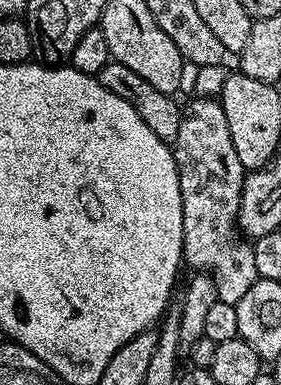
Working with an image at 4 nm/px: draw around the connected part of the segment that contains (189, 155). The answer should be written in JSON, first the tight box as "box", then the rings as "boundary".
{"box":[173,97,260,305],"boundary":[[[198,97],[190,106],[185,106],[180,123],[180,135],[173,150],[182,196],[182,260],[187,266],[191,265],[191,270],[210,275],[216,283],[218,300],[238,305],[240,299],[248,295],[252,283],[256,283],[260,278],[253,259],[254,246],[249,240],[243,239],[236,228],[242,188],[248,170],[240,163],[236,147],[232,147],[232,131],[228,131],[228,118],[224,116],[221,100],[214,98],[213,101],[210,97]]]}

